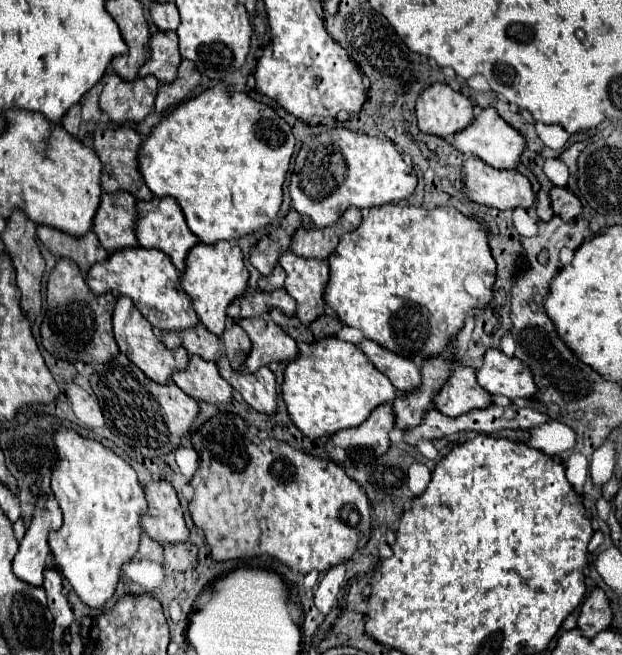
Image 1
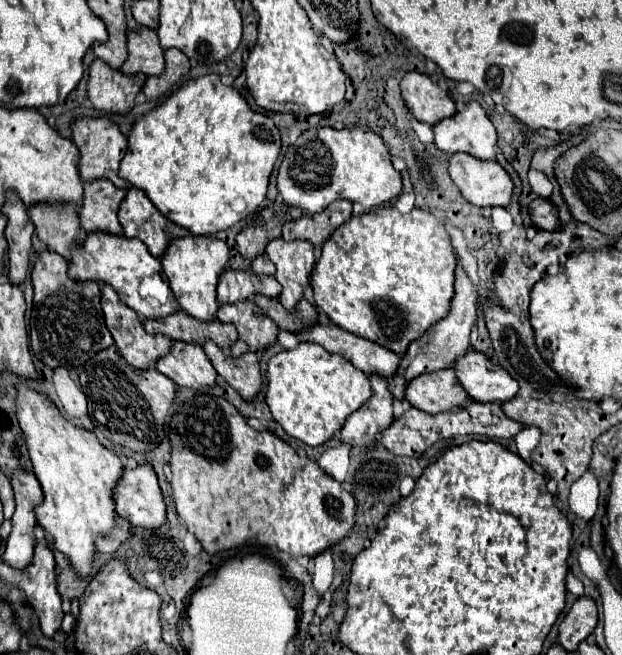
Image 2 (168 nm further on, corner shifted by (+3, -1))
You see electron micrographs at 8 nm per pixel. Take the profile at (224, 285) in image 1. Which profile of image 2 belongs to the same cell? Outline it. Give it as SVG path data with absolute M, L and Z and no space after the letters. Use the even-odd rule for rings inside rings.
M186 236L172 240L170 248L162 256L162 270L170 282L170 288L180 302L180 308L200 322L212 322L220 308L216 300L218 276L230 262L230 248L226 242L214 236Z

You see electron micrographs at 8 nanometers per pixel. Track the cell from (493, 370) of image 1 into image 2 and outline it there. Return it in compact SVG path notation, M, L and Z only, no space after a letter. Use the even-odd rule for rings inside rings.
M468 352L458 358L454 370L464 390L478 402L508 402L520 390L516 380L484 352Z

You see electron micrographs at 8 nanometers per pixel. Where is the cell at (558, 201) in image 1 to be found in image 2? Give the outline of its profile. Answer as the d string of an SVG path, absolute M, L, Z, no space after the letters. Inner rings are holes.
M536 198L530 204L530 214L532 214L532 222L536 228L542 228L542 230L558 230L560 228L558 208L546 198Z

